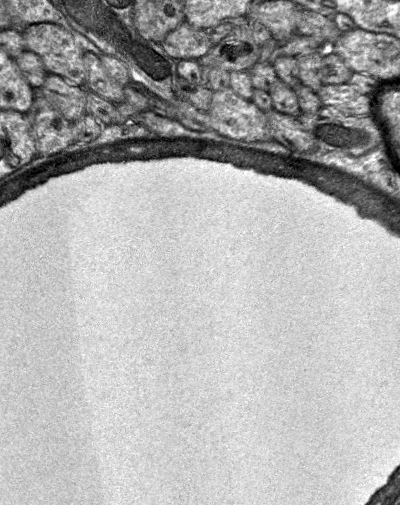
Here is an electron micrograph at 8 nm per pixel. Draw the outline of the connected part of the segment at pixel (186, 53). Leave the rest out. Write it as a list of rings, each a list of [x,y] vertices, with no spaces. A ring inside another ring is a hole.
[[[184,21],[161,42],[164,51],[174,60],[198,60],[213,47],[207,31]]]

